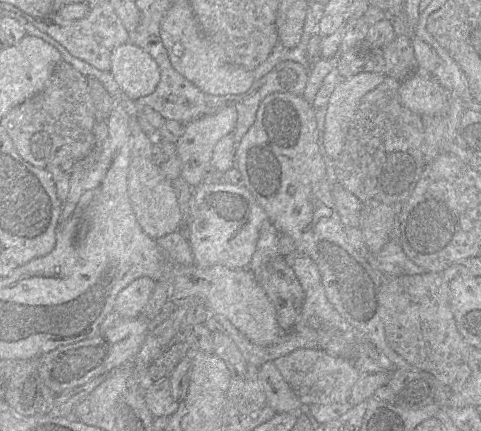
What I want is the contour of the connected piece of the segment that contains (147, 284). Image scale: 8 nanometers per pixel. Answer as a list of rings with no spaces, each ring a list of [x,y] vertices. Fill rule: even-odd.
[[[146,276],[133,280],[119,292],[113,310],[123,318],[132,319],[141,316],[156,283]]]

